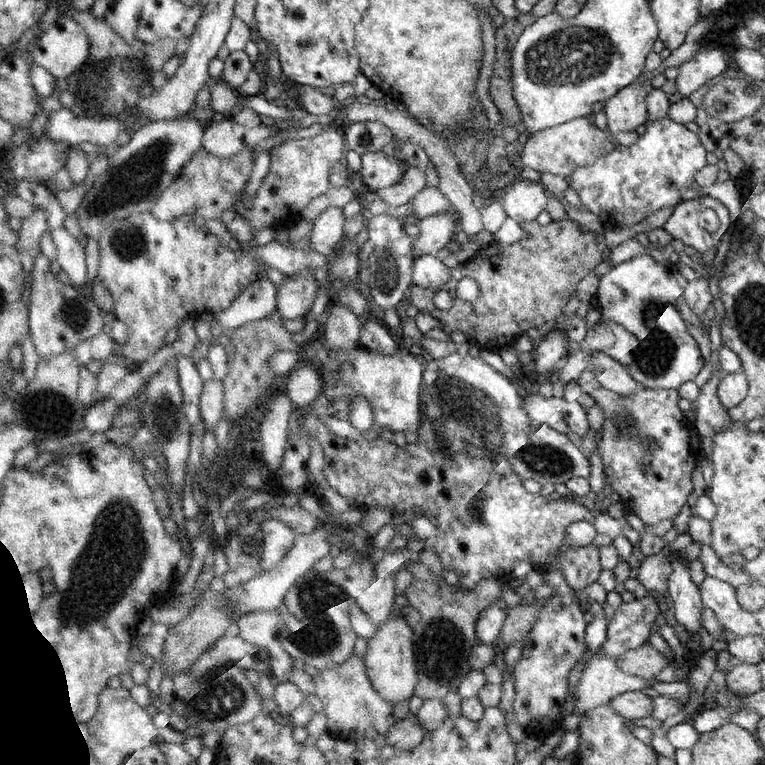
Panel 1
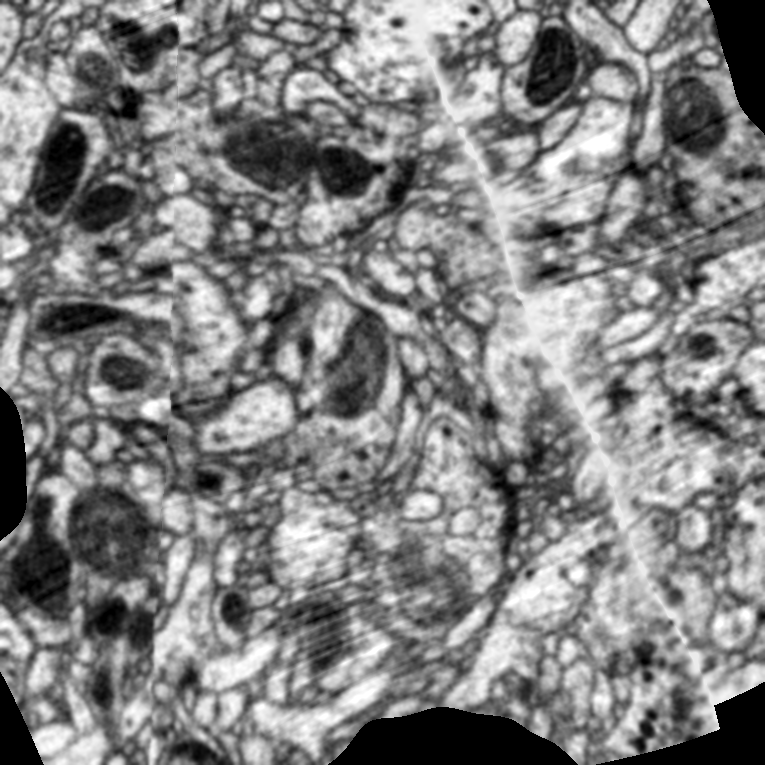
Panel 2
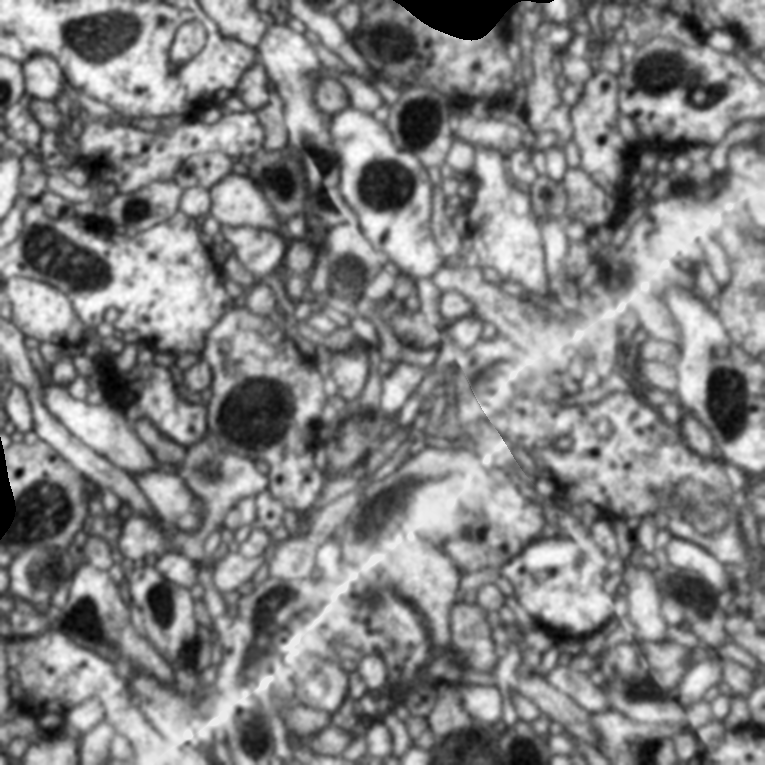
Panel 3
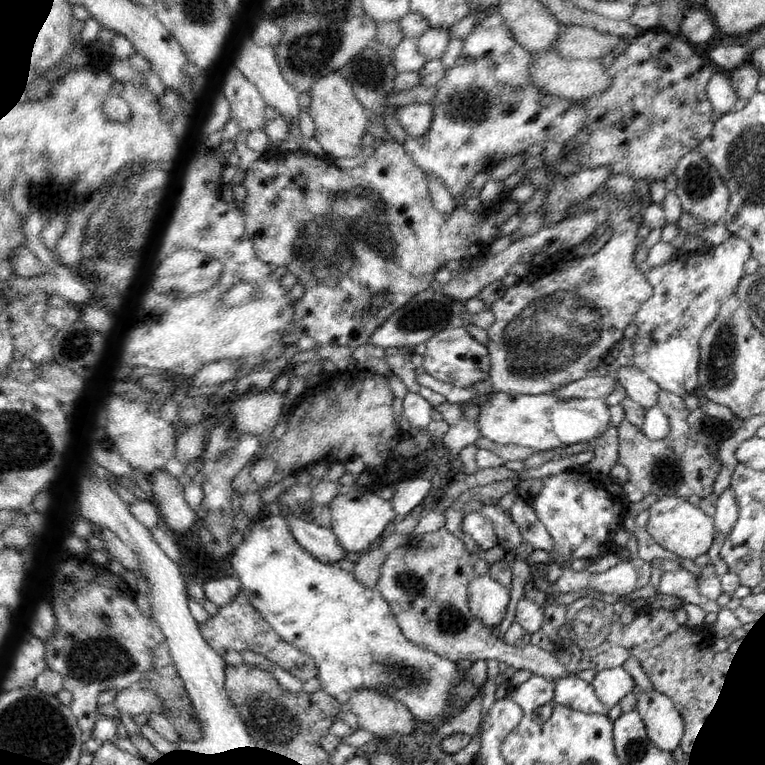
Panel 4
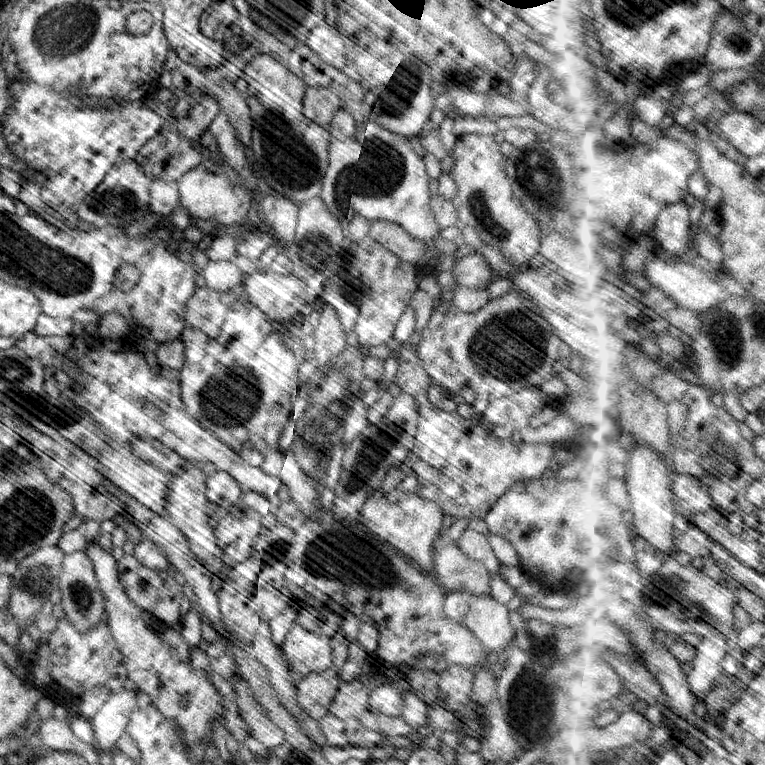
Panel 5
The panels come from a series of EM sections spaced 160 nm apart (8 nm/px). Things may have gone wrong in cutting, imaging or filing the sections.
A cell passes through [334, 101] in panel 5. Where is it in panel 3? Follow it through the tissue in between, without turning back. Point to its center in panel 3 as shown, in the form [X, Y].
[331, 96]

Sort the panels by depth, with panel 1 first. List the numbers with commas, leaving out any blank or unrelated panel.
1, 4, 2, 3, 5

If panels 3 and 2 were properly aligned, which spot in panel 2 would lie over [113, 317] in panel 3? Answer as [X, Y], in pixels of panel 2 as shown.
[356, 6]

